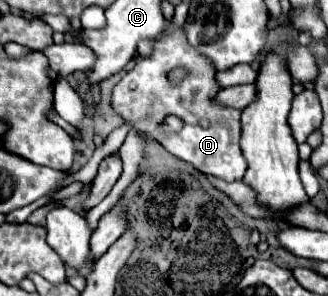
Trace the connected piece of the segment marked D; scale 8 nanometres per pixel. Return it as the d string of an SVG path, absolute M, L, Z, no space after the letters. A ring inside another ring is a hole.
M179 27L169 37L155 37L153 53L149 57L139 57L137 65L113 89L111 101L123 119L131 121L133 127L147 133L147 137L159 141L175 157L185 159L211 177L239 181L247 171L247 163L239 147L241 111L223 105L211 105L209 101L217 91L219 87L215 83L215 69L211 69L211 61L201 53L195 53L195 49L187 43L187 35ZM173 67L185 67L189 71L179 85L171 85L167 81L167 71ZM167 115L177 115L185 121L179 133L163 135L157 129Z

